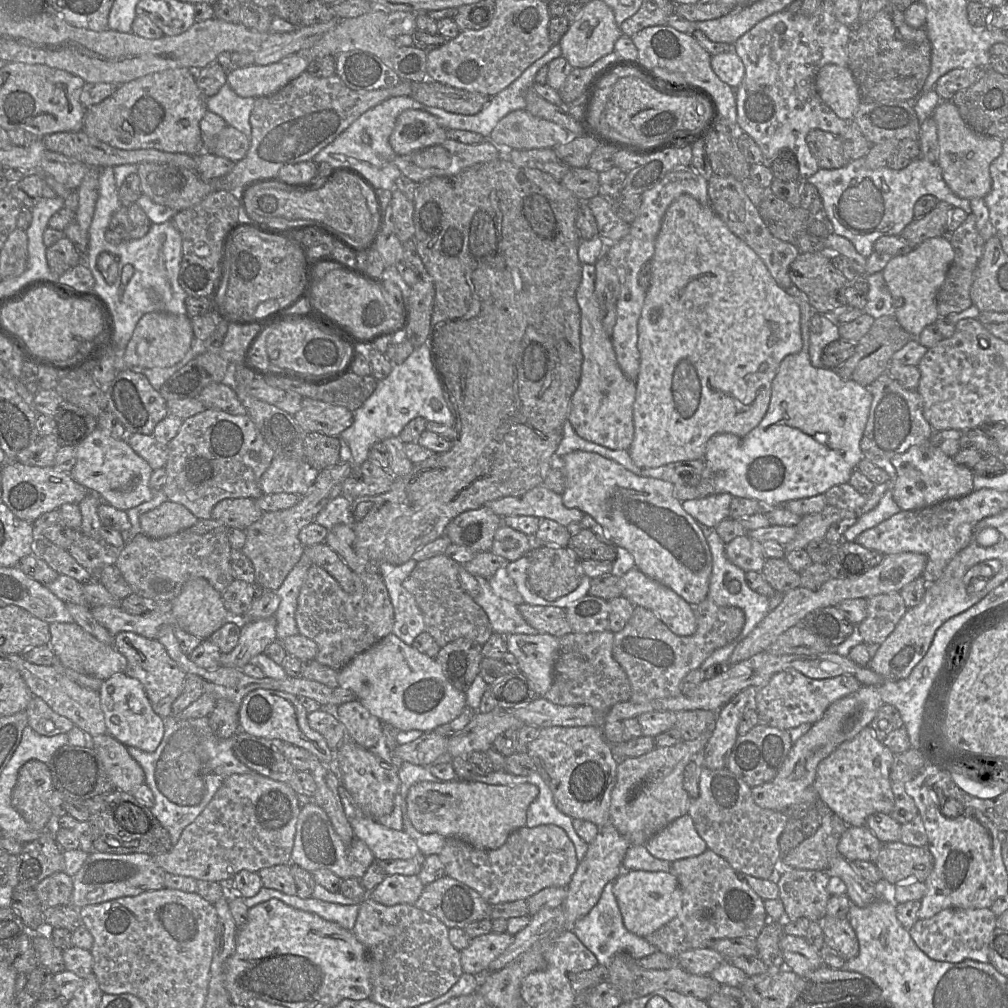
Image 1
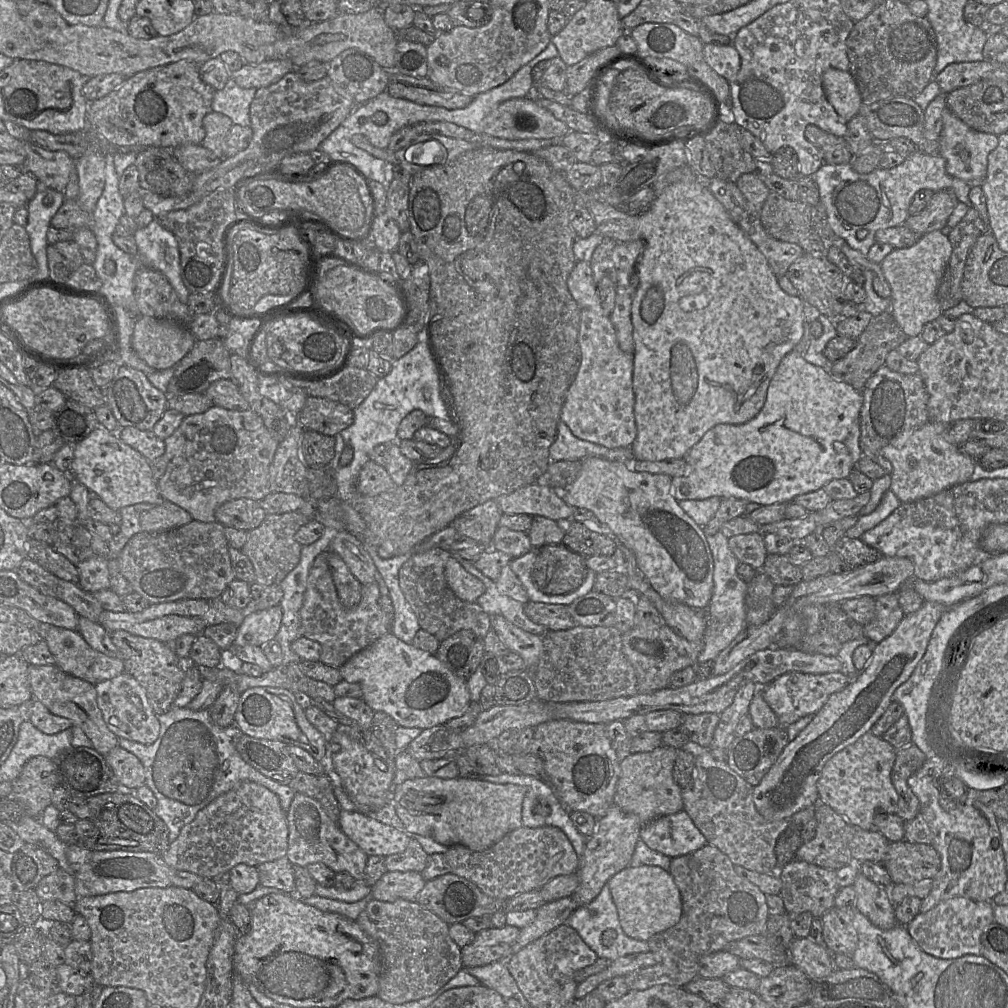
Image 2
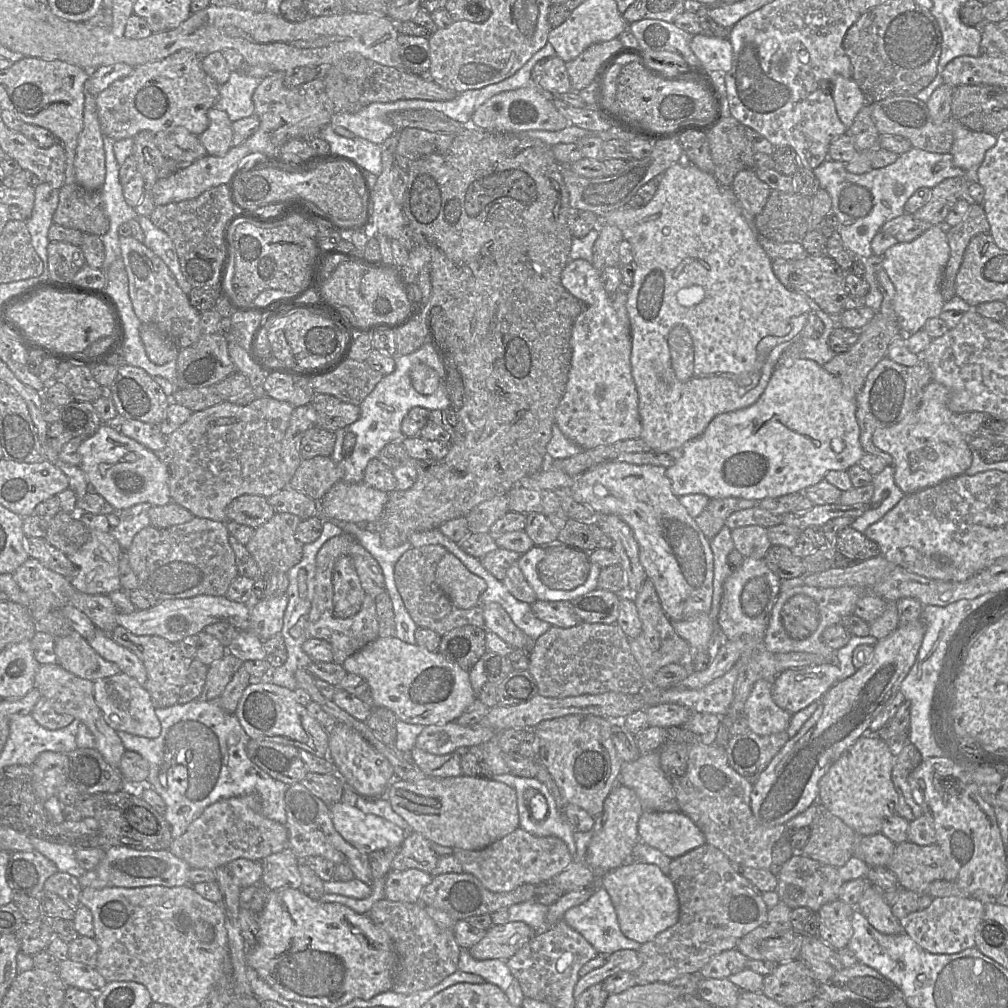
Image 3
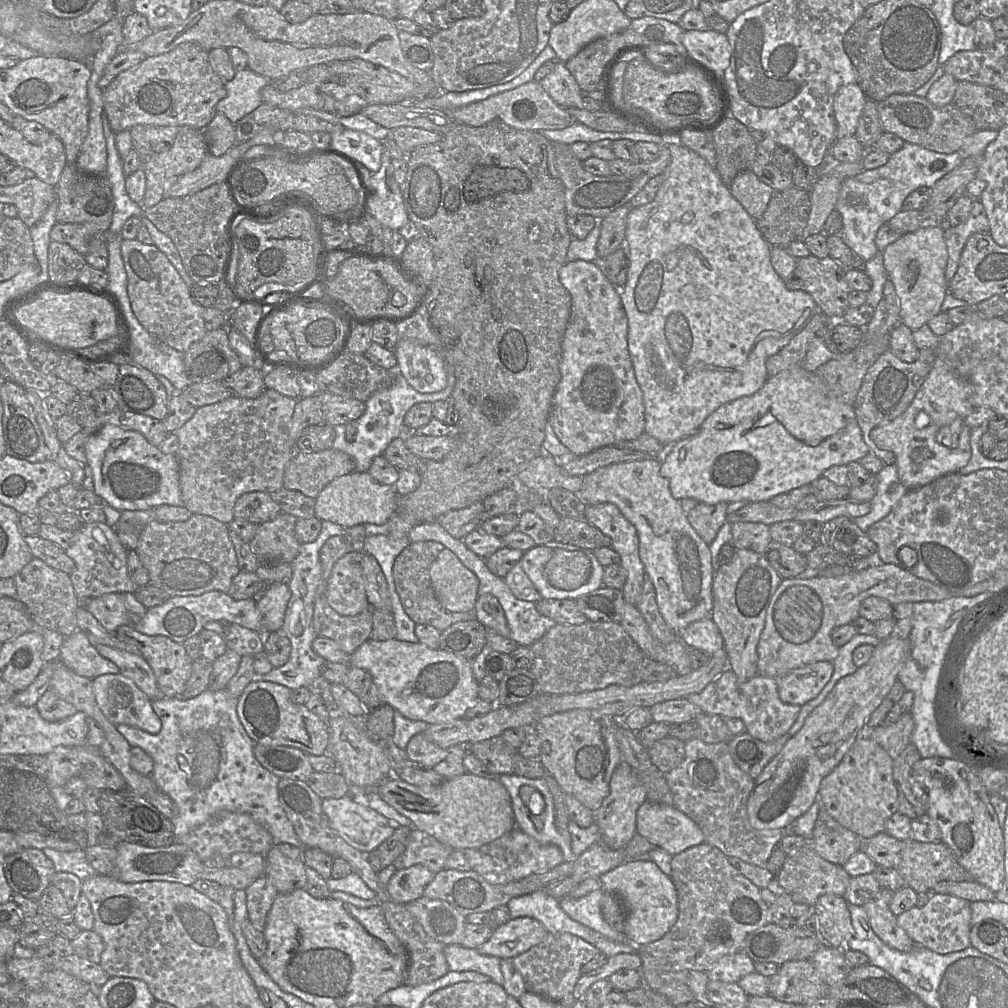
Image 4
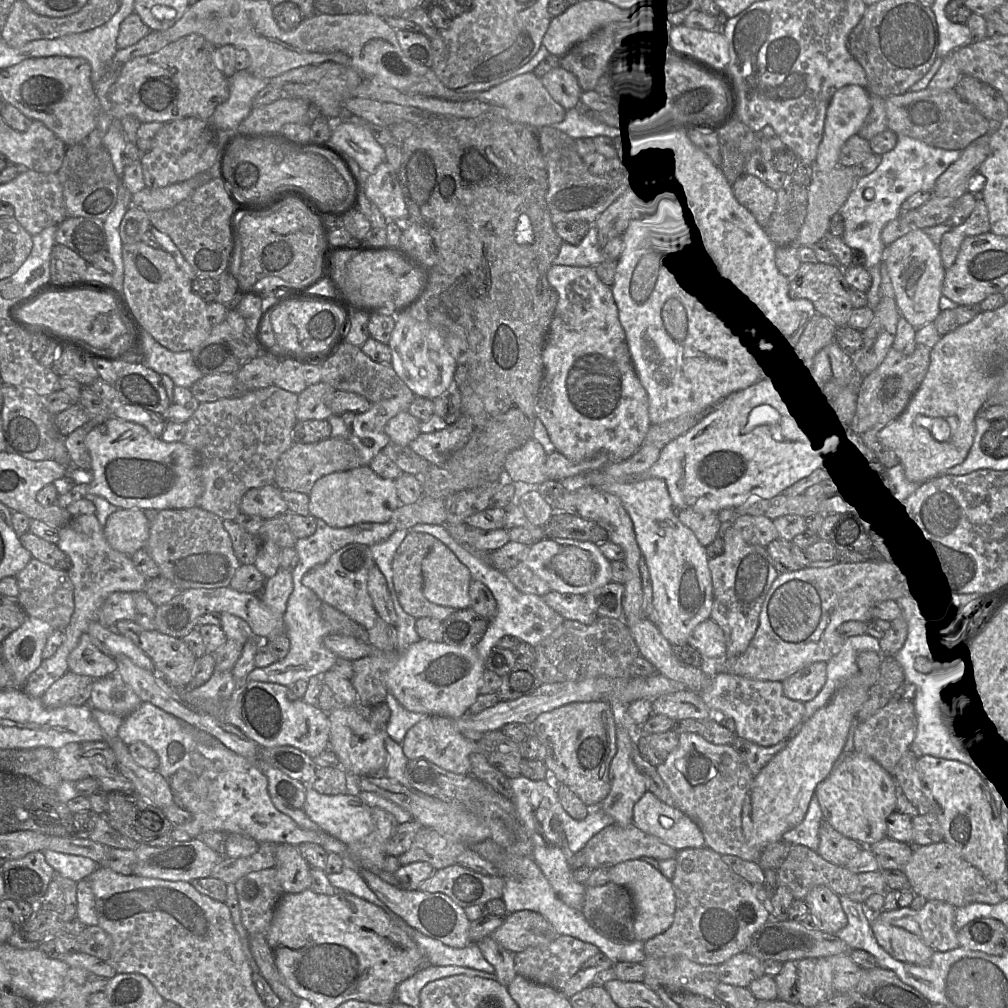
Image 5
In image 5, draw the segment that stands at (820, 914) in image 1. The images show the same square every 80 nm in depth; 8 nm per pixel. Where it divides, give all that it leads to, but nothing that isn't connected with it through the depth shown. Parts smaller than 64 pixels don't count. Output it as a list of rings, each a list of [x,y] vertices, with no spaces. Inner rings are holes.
[[[794,844],[777,870],[778,885],[787,887],[794,899],[805,900],[809,891],[815,886],[826,886],[839,896],[849,895],[858,885],[857,874],[846,866],[835,865],[826,861],[816,851],[804,845]]]

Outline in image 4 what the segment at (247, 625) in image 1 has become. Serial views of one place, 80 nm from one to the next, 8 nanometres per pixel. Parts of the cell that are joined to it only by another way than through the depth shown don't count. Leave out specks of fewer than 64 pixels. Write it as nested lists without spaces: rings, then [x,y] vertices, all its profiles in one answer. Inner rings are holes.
[[[270,583],[263,597],[255,601],[262,615],[263,633],[280,632],[290,597],[287,584]]]

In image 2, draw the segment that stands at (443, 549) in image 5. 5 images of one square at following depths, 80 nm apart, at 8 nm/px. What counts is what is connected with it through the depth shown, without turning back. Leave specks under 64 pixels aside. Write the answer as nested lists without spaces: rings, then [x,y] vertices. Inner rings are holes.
[[[453,556],[445,565],[445,578],[450,589],[462,601],[474,603],[485,592],[483,582],[467,572]]]

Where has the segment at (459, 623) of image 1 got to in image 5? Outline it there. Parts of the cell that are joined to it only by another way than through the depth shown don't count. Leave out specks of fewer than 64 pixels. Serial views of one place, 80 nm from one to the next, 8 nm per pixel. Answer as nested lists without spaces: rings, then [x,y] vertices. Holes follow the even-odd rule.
[[[408,532],[396,550],[392,561],[393,585],[403,610],[415,619],[430,617],[444,621],[455,609],[430,602],[423,593],[422,561],[437,541],[427,533]]]

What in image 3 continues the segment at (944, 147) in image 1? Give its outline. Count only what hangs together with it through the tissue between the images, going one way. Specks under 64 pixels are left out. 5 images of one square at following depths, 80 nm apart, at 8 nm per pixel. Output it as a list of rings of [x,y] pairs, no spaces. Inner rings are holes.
[[[953,119],[954,139],[950,154],[953,157],[954,165],[964,170],[966,174],[974,174],[974,179],[975,179],[975,171],[983,162],[986,151],[992,148],[996,144],[997,136],[998,135],[972,131],[963,126],[960,122],[955,121]]]

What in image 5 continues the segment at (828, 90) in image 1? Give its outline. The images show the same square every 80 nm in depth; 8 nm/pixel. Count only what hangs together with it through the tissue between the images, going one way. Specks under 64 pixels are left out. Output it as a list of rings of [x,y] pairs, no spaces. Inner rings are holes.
[[[846,85],[838,89],[827,108],[824,131],[814,161],[816,171],[828,171],[839,165],[840,150],[853,135],[858,134],[870,111],[870,94],[865,87]]]

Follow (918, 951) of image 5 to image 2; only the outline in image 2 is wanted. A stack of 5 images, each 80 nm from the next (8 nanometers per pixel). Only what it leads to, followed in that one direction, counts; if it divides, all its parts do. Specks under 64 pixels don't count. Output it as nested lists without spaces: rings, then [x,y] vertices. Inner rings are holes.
[[[862,873],[854,881],[856,892],[855,909],[865,915],[876,927],[889,930],[898,923],[895,917],[895,906],[887,896],[886,887],[879,886]]]

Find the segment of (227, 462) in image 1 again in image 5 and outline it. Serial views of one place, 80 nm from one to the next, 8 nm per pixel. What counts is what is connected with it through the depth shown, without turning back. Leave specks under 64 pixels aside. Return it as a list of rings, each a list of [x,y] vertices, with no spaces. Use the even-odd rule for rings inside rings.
[[[271,385],[241,396],[199,404],[185,423],[186,432],[182,439],[200,457],[203,492],[196,506],[216,514],[222,520],[234,520],[240,513],[242,497],[248,490],[275,483],[277,460],[293,444],[292,430],[297,422],[297,403],[297,394]]]

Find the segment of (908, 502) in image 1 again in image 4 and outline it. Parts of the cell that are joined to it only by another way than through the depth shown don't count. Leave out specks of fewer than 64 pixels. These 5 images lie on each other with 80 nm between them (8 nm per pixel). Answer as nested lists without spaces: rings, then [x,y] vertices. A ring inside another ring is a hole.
[[[936,357],[932,369],[908,408],[892,421],[871,430],[871,438],[875,444],[894,453],[898,478],[908,490],[927,485],[944,475],[957,473],[968,464],[971,458],[971,429],[966,425],[965,419],[974,408],[972,394],[971,383],[959,375],[948,362]]]

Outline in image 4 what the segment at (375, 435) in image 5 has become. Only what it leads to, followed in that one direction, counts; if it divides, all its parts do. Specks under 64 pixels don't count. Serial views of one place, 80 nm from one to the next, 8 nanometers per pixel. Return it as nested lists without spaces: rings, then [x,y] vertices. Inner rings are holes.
[[[447,363],[447,386],[435,393],[420,393],[412,388],[399,369],[395,370],[395,379],[393,384],[387,388],[375,392],[365,401],[365,412],[356,420],[356,439],[353,442],[348,442],[345,439],[345,425],[333,426],[335,439],[333,448],[343,451],[351,456],[355,461],[355,471],[367,472],[372,460],[381,454],[387,448],[389,443],[396,438],[403,438],[403,421],[407,411],[415,404],[421,402],[434,403],[439,400],[451,398],[452,391],[455,386],[454,367]]]

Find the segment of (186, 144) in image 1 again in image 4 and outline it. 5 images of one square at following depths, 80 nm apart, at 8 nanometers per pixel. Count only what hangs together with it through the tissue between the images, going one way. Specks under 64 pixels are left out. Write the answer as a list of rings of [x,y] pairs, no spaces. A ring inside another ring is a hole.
[[[185,42],[166,53],[146,57],[118,74],[102,90],[103,113],[115,133],[130,130],[135,125],[191,126],[205,130],[216,112],[217,103],[226,96],[225,82],[214,72],[209,61],[209,51],[199,44]]]

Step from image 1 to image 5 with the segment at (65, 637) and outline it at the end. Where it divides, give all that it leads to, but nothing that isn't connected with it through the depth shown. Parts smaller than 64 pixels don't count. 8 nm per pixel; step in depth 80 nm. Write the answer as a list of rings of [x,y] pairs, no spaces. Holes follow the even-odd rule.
[[[83,633],[76,647],[68,656],[68,669],[76,674],[99,679],[116,674],[117,662],[114,657],[102,652],[90,637]]]

